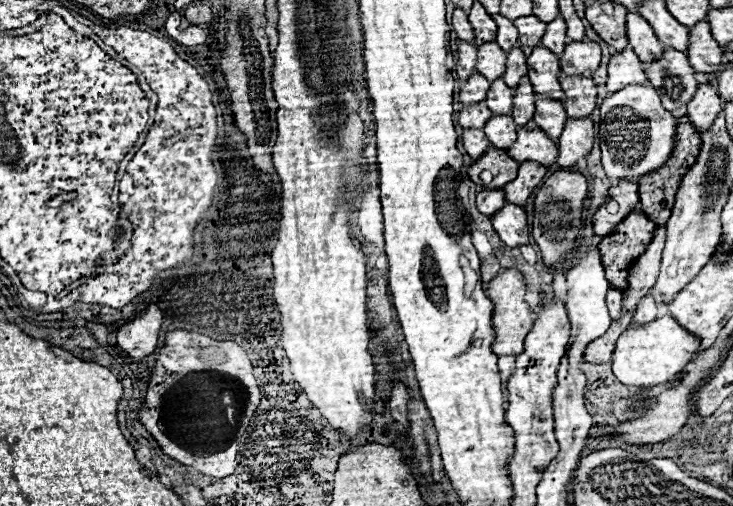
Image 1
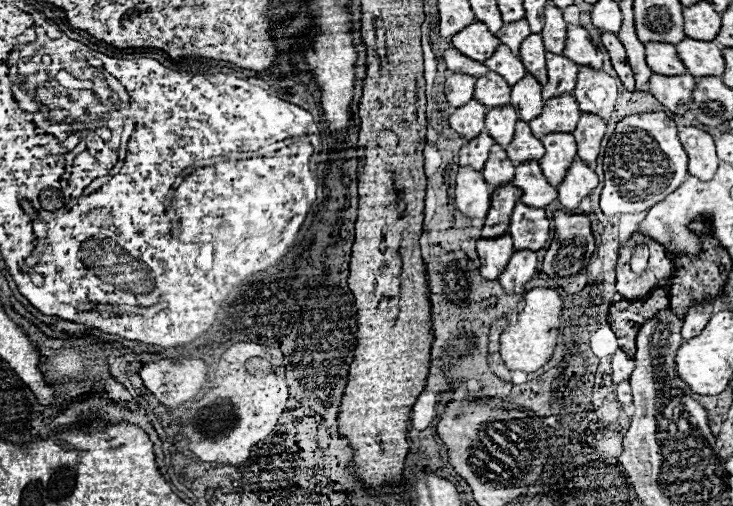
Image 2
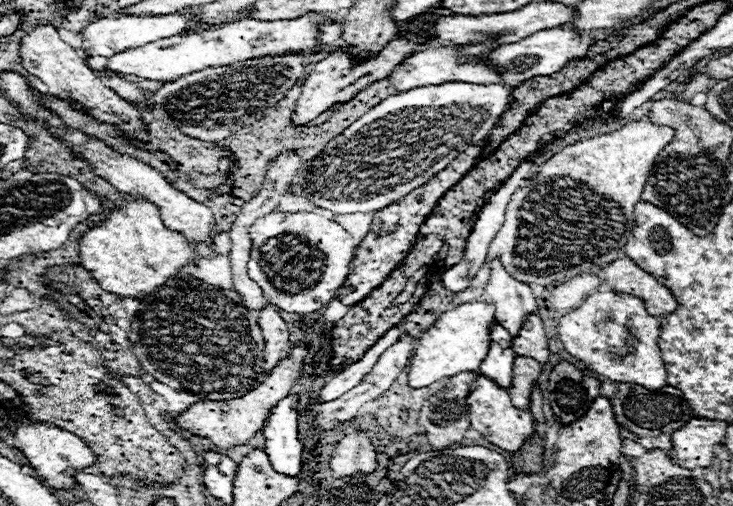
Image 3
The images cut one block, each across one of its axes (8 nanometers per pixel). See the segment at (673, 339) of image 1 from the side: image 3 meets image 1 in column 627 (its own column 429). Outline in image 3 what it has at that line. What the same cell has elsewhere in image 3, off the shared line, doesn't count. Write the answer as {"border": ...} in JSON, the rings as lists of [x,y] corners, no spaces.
{"border":[[[472,300],[460,304],[448,312],[432,326],[416,344],[412,366],[408,368],[408,382],[412,388],[430,386],[444,376],[456,376],[460,372],[478,370],[482,360],[490,350],[490,330],[496,322],[496,306],[484,300]]]}

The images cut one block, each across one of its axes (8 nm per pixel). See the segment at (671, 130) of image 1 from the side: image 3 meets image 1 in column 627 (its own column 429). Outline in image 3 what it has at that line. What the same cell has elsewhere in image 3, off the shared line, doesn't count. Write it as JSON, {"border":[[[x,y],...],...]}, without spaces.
{"border":[[[446,82],[442,86],[424,86],[396,96],[386,98],[374,106],[368,114],[348,126],[340,136],[326,144],[314,160],[310,160],[298,174],[298,184],[292,186],[294,194],[308,196],[316,206],[326,208],[334,214],[354,214],[354,212],[378,212],[388,204],[398,202],[408,192],[426,184],[436,172],[444,170],[458,154],[468,146],[480,144],[502,114],[514,102],[512,86],[500,84],[468,84],[468,82]]]}

